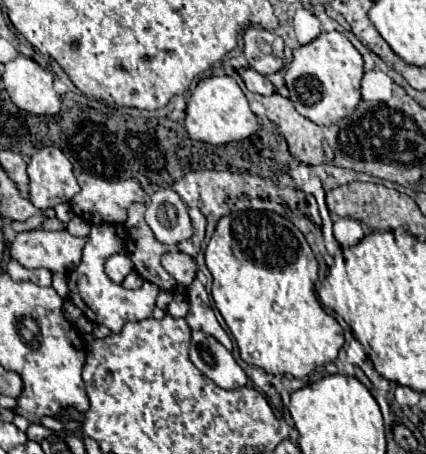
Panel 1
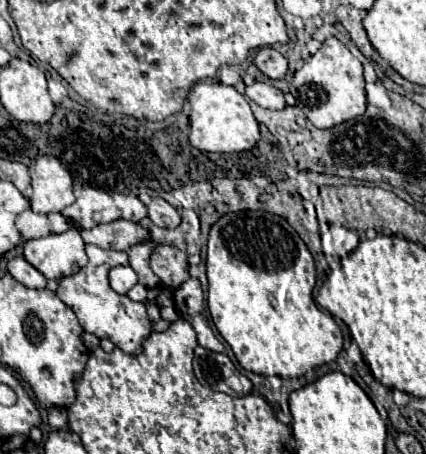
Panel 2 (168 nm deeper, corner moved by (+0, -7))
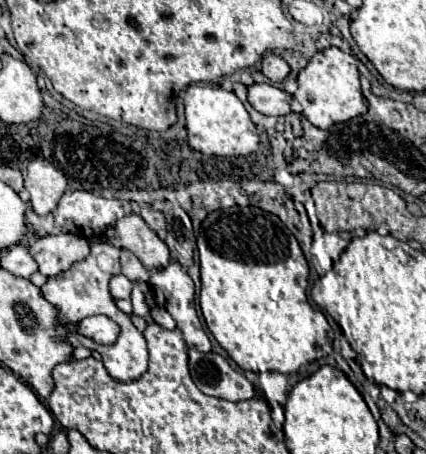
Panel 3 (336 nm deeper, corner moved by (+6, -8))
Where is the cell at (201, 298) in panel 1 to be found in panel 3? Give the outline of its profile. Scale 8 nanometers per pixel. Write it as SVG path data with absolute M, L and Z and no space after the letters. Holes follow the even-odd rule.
M170 260L170 264L162 270L151 270L149 279L150 288L154 292L154 286L156 286L156 304L158 306L166 306L166 310L172 314L172 318L176 320L176 326L182 328L182 334L184 334L184 340L190 348L196 348L200 352L210 352L212 350L212 344L198 320L198 314L196 314L195 308L195 286L188 274L182 272L180 264L176 260Z

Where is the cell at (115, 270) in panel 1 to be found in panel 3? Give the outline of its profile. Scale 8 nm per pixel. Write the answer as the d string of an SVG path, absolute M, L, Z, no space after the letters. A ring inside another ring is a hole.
M118 274L110 280L110 292L112 296L118 300L118 298L130 298L130 292L132 292L132 282L124 276L124 274Z

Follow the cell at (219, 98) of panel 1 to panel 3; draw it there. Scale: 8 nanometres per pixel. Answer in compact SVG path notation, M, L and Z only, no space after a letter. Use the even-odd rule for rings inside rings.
M192 84L184 98L186 130L190 148L208 156L248 156L258 150L258 130L250 120L244 104L234 92L226 92L220 86Z

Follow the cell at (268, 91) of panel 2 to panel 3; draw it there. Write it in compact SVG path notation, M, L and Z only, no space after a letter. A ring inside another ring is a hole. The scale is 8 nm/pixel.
M252 84L248 88L248 102L266 116L284 116L290 110L290 96L272 84Z

